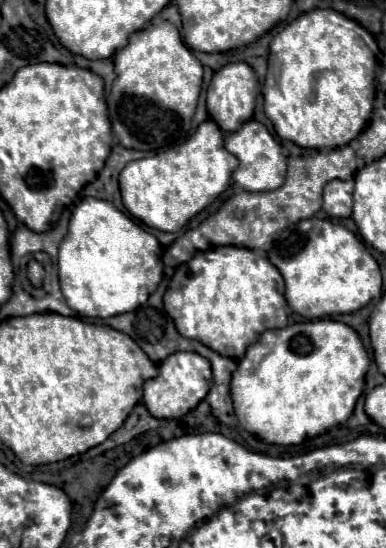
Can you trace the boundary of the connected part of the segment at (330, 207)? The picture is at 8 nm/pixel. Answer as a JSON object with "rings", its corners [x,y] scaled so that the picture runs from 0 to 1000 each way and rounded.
{"rings":[[[860,328],[839,339],[839,387],[855,398],[902,398],[912,391],[912,347],[917,332]]]}

